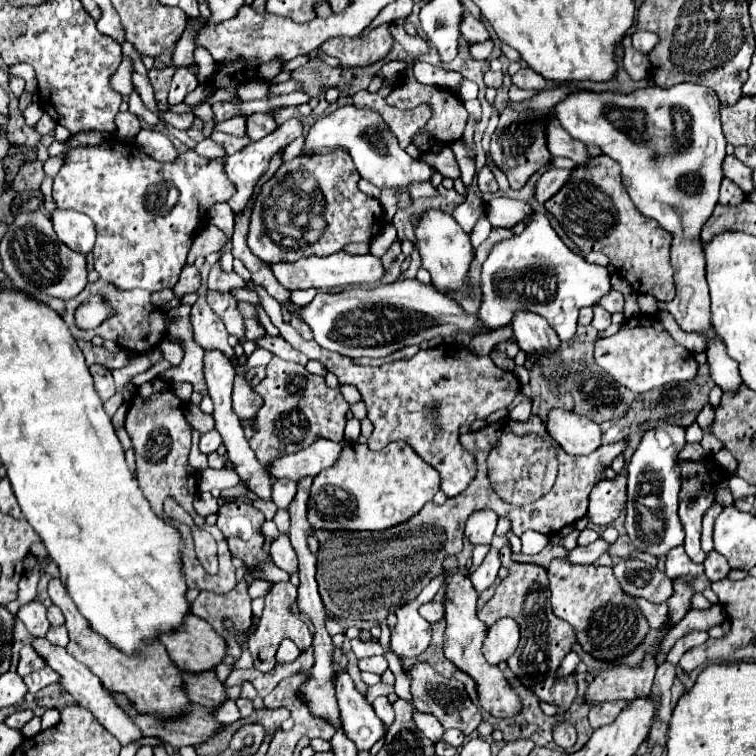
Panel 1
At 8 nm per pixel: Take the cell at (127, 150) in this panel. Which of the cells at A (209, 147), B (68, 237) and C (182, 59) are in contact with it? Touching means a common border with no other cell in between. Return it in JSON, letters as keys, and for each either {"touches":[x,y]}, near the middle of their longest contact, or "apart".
{"A":{"touches":[206,156]},"B":{"touches":[88,217]},"C":"apart"}

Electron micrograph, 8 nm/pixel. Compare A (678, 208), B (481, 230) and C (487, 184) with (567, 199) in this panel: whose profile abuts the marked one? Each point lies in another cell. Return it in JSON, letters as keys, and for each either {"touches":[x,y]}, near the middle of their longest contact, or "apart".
{"A":{"touches":[648,217]},"B":"apart","C":"apart"}

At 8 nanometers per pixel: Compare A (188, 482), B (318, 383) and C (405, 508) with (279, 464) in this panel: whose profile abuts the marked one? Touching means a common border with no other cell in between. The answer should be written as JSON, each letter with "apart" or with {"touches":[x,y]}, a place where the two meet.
{"A":"apart","B":{"touches":[304,448]},"C":{"touches":[332,464]}}

